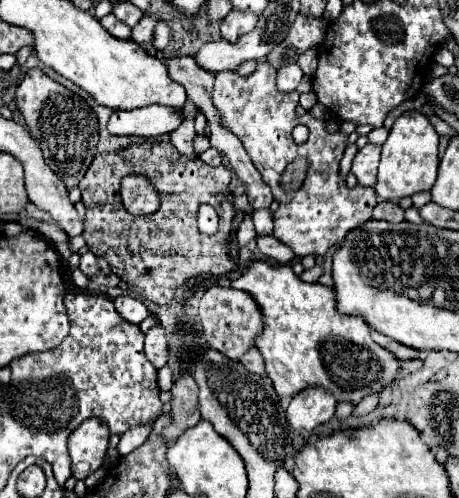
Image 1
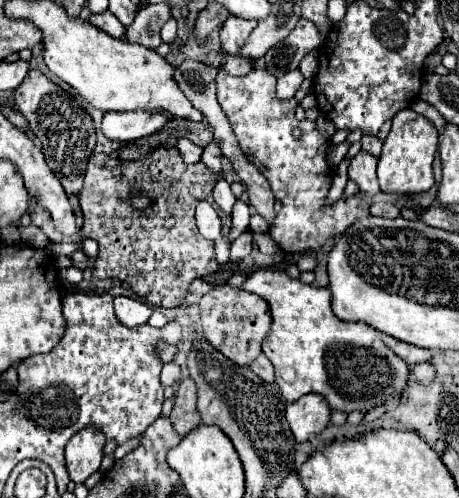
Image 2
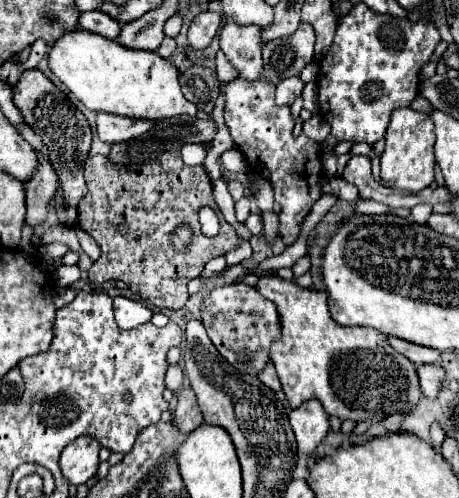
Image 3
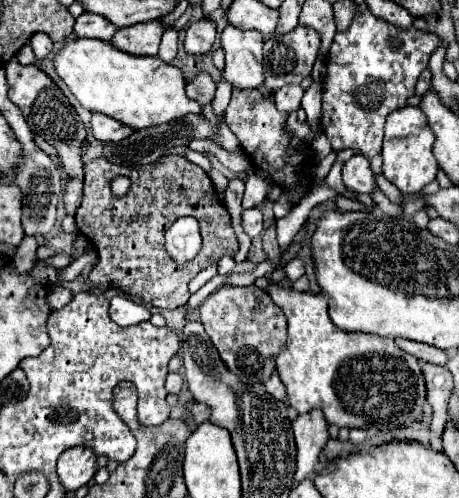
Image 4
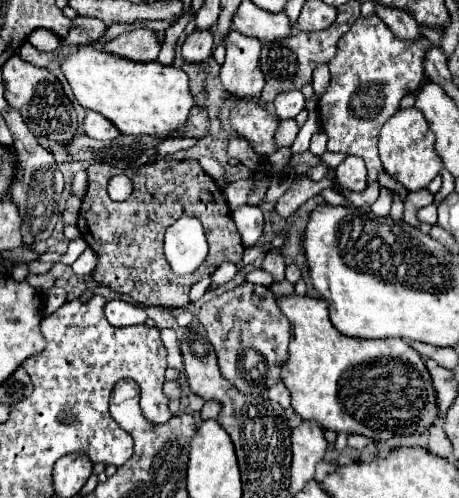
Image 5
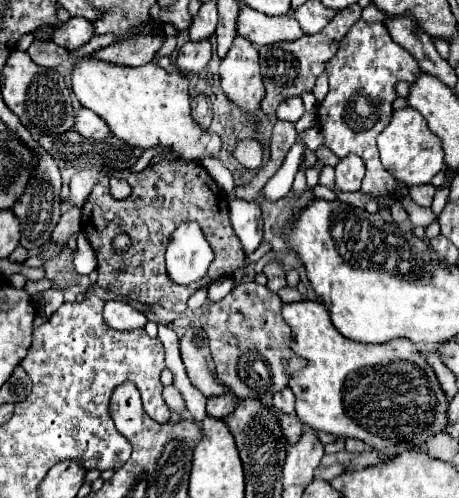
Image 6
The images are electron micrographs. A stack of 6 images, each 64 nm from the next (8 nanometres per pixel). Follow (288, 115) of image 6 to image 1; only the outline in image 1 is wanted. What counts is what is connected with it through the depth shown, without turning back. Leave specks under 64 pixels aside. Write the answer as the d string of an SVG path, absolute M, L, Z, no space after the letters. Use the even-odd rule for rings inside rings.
M288 64L278 70L278 88L280 92L294 92L302 80L302 70L298 64Z

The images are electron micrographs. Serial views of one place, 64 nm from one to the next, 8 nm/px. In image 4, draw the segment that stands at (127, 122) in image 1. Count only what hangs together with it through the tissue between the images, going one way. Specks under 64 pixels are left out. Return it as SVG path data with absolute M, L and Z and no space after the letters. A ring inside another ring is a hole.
M92 114L92 118L90 118L90 132L100 142L120 142L122 138L128 138L134 130L130 130L128 126L122 126L120 122L112 120L110 116Z

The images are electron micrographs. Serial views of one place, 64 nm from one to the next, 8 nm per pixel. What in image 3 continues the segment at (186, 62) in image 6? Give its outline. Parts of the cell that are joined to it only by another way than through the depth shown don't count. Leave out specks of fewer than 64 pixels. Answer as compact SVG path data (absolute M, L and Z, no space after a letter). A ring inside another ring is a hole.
M202 12L198 14L190 28L188 28L188 44L194 48L194 50L204 50L210 46L212 38L216 36L218 32L218 26L220 26L220 16L216 12Z

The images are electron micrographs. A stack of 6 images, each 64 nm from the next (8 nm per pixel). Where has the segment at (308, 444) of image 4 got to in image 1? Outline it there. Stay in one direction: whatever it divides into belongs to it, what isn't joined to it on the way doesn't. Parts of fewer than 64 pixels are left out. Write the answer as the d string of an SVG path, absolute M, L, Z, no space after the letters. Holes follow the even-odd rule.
M306 388L288 404L286 418L296 434L312 432L334 416L336 400L322 388Z

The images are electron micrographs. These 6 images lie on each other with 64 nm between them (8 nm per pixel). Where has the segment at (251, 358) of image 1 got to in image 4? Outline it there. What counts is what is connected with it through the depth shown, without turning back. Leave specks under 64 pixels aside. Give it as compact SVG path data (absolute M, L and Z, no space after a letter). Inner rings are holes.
M274 374L266 384L266 392L270 394L270 396L274 396L274 398L278 398L278 400L282 400L282 402L286 402L288 398L286 398L286 392L284 392L284 384L280 382L280 378Z

